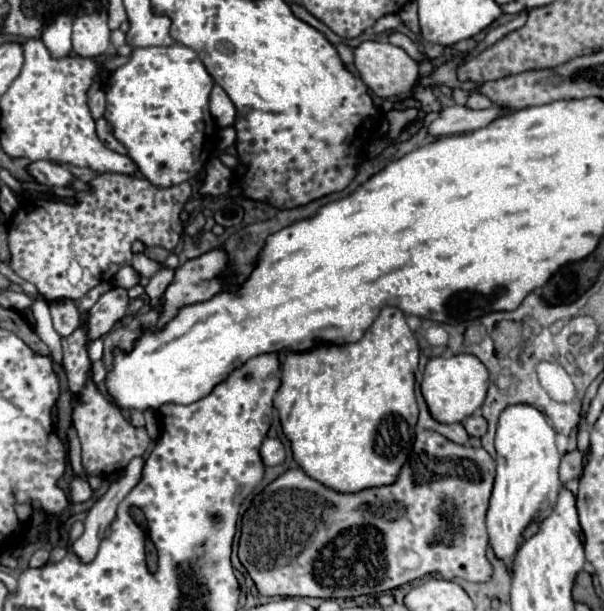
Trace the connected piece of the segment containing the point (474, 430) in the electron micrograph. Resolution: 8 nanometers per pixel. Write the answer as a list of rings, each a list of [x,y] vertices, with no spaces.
[[[474,413],[472,417],[468,417],[462,425],[466,427],[470,437],[484,437],[486,435],[486,419],[480,413]]]

